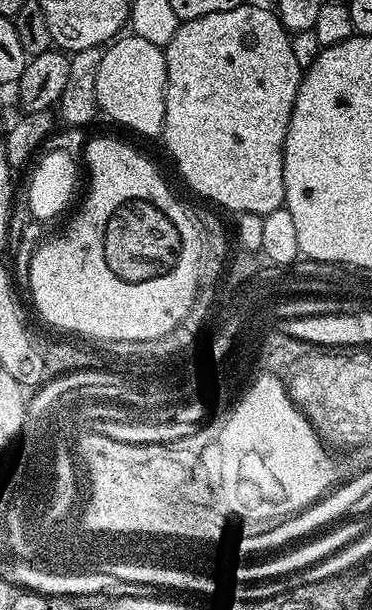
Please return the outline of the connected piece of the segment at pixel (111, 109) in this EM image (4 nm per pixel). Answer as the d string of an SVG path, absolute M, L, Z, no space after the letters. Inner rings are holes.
M122 36L107 45L100 60L100 72L96 72L96 100L99 111L112 121L138 134L161 135L166 111L166 55L163 47L135 36Z

